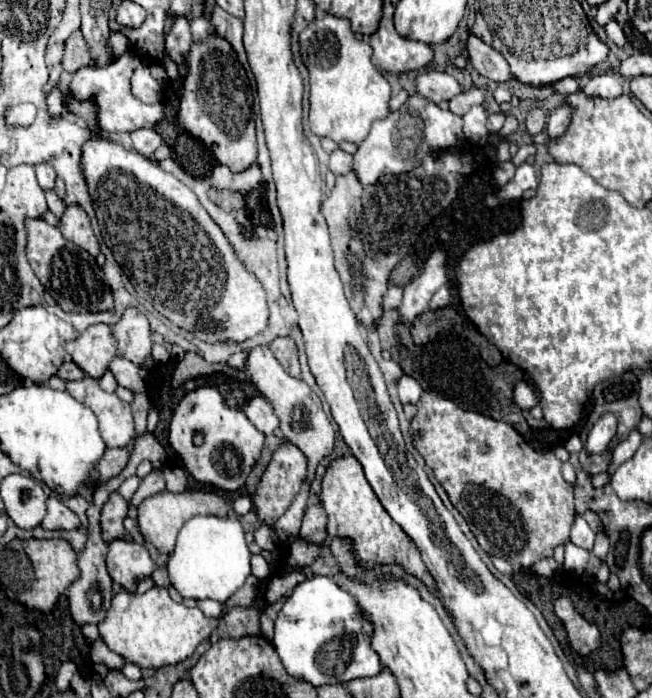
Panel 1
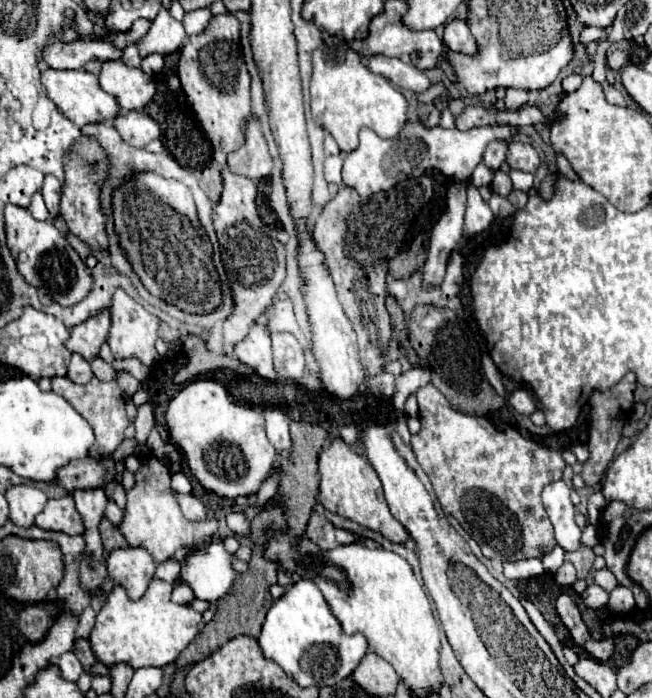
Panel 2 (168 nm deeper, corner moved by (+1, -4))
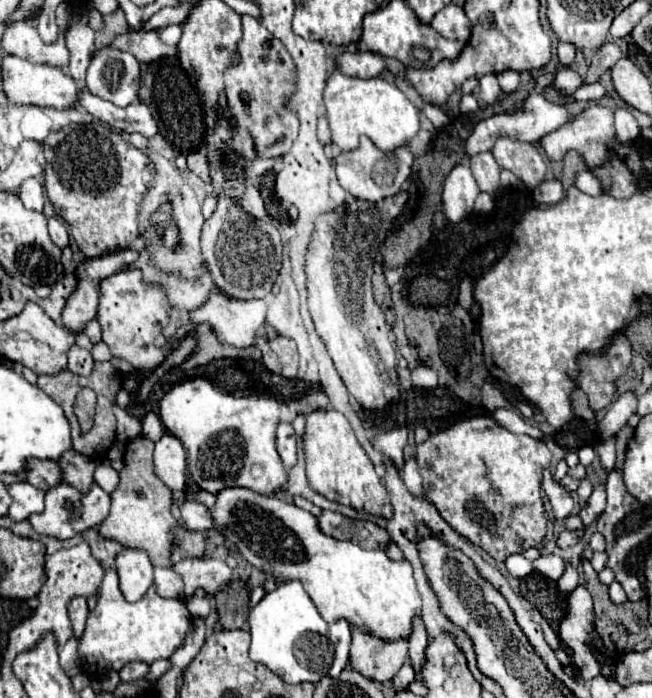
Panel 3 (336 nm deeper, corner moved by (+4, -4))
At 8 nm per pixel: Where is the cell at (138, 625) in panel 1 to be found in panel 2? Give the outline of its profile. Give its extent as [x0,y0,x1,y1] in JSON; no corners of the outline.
[91,580,201,668]

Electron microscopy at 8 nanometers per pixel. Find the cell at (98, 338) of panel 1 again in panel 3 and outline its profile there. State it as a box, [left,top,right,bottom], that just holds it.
[62,248,138,332]

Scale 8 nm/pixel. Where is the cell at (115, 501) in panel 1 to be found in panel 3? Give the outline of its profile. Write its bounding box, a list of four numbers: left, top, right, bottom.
[84,528,122,568]

